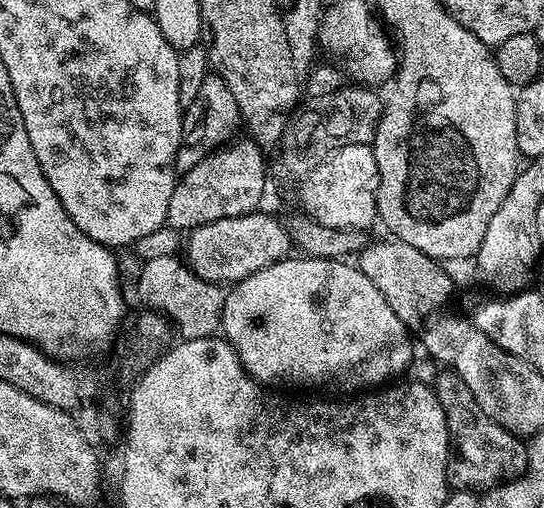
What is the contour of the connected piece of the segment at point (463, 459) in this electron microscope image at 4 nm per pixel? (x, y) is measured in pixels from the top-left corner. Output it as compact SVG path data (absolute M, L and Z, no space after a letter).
M441 370L432 384L437 393L439 406L447 418L449 435L449 457L447 458L447 478L453 490L488 490L497 488L509 480L517 480L525 475L527 466L527 444L522 437L512 436L499 422L487 418L475 402L475 394L467 390L467 382L459 374Z

